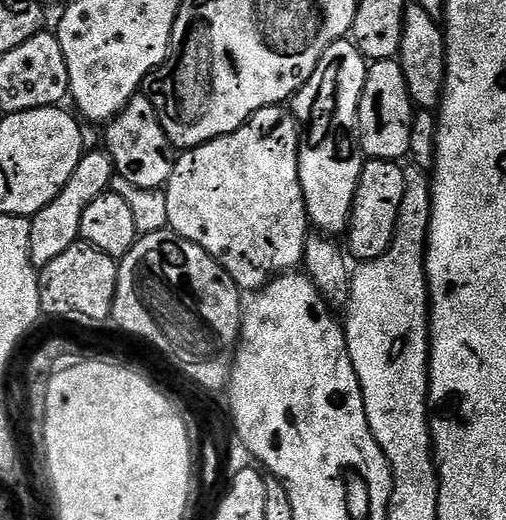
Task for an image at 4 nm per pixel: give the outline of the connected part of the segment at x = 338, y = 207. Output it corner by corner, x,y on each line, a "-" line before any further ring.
343,39
332,43
328,51
319,59
316,71
302,84
301,89
292,98
294,120
300,126
298,134
298,174
300,187
306,200
306,216
309,224
314,225
319,234
345,234
350,223
350,213
354,210
356,191
360,183
364,154
358,144
358,112
360,111
360,95
364,91
368,62
360,50
354,46
353,40

